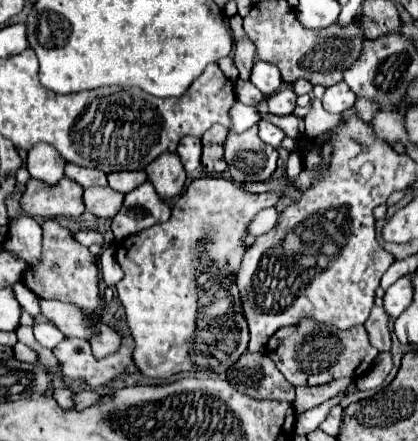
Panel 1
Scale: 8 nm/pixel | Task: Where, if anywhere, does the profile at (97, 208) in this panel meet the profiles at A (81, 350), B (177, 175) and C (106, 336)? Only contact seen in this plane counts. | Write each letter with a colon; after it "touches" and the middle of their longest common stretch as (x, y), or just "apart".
A: apart
B: apart
C: apart

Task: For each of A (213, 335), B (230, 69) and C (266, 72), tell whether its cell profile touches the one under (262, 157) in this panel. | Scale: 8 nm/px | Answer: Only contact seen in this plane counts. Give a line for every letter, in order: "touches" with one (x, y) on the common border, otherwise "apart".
A: touches (234, 180)
B: apart
C: apart

